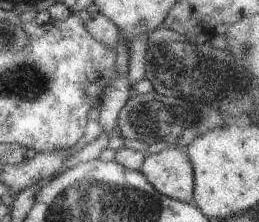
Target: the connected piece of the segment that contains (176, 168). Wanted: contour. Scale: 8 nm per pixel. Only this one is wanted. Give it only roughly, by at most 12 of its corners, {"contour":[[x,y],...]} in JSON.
{"contour":[[184,150],[148,154],[139,170],[157,192],[192,203]]}

